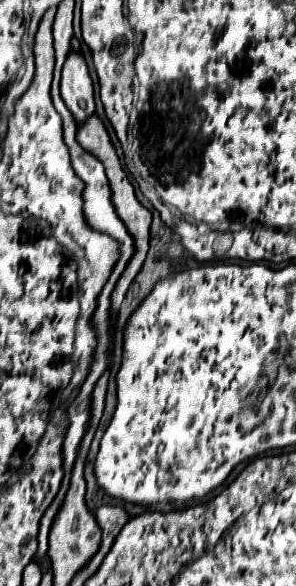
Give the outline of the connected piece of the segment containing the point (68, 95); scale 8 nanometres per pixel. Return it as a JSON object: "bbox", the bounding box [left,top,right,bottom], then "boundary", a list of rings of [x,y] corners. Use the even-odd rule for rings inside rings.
{"bbox":[60,51,94,123],"boundary":[[[70,51],[64,67],[62,67],[62,81],[60,93],[78,123],[94,113],[94,95],[92,95],[92,79],[88,75],[86,61],[80,53]]]}

